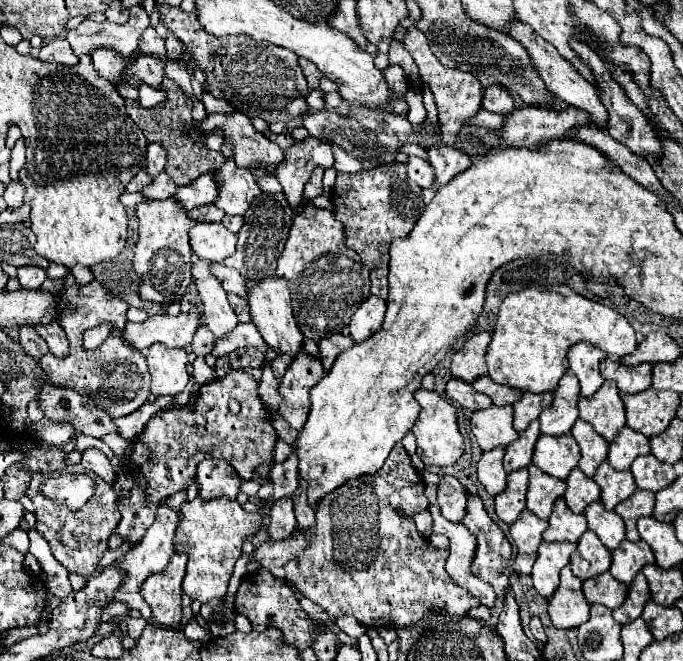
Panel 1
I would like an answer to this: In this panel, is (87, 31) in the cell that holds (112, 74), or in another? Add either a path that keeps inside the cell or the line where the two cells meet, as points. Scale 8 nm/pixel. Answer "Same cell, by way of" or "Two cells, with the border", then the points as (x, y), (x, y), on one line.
Two cells, with the border (91, 55), (99, 45), (109, 45), (110, 48), (113, 48), (126, 60)

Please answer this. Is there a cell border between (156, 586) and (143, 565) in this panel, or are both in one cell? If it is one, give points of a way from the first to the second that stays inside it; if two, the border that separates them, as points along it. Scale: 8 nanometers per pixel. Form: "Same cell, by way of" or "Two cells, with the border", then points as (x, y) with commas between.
Two cells, with the border (152, 622), (151, 610), (148, 604), (145, 603), (144, 598), (142, 598), (141, 587), (150, 576), (165, 572), (171, 557), (175, 553)

